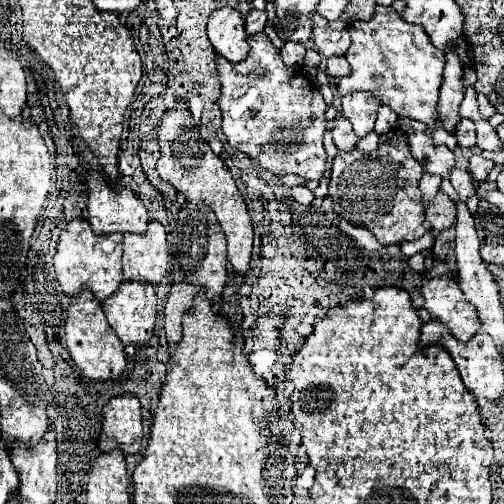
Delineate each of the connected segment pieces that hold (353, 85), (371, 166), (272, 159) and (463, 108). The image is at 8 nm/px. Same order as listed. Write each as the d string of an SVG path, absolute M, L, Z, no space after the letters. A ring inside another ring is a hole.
M375 7L375 15L369 21L357 19L349 29L351 47L347 49L347 61L351 75L337 83L337 91L347 95L351 91L367 91L381 105L389 105L401 117L411 117L421 123L433 125L437 119L437 97L441 87L441 75L445 67L445 55L437 49L427 31L419 25L411 25L401 19L393 7Z
M401 129L381 135L379 147L373 153L363 153L357 149L339 151L333 160L327 193L333 200L331 213L339 211L343 219L367 227L381 245L399 245L401 241L415 241L427 231L423 227L423 199L417 189L421 173L421 163L413 159L409 139Z
M261 31L249 35L251 51L240 63L229 63L217 57L217 73L221 81L221 129L231 147L259 161L259 165L275 175L295 173L305 179L319 181L325 175L327 153L323 149L325 101L319 89L307 79L303 69L285 67L279 49Z
M469 87L469 89L465 91L465 99L463 99L461 105L459 105L459 115L461 115L461 117L467 117L467 119L471 119L471 121L475 121L475 119L479 117L477 93L475 93L473 87Z

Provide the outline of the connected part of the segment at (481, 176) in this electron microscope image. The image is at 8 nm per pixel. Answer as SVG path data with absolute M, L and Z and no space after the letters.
M473 155L473 157L469 159L469 173L471 173L471 179L473 179L475 183L485 181L485 179L487 179L487 175L491 173L493 165L495 165L493 161L483 159L481 155Z

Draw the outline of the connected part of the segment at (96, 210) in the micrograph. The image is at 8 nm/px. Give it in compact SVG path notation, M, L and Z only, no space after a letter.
M105 177L89 179L87 211L89 211L89 223L97 235L107 235L107 233L143 235L149 225L149 215L143 201L131 189L113 189L109 183L105 183Z

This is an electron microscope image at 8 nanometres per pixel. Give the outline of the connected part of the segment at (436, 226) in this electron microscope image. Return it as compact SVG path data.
M437 193L425 209L425 221L433 231L443 231L455 225L455 203L445 195Z

